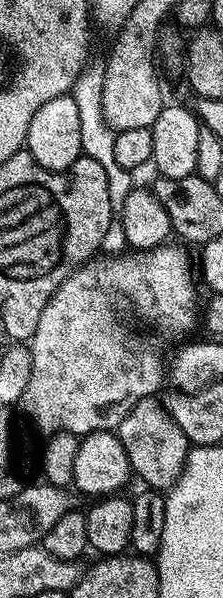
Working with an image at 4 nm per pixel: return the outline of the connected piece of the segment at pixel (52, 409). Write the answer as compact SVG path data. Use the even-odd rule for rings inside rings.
M162 245L156 247L154 251L145 251L142 253L120 254L116 257L101 257L96 261L90 261L73 271L63 281L63 285L59 285L59 289L55 289L55 293L51 297L51 301L47 301L47 309L43 309L43 317L39 317L39 325L35 329L31 340L31 350L33 360L31 361L31 381L27 381L27 393L23 393L20 406L25 407L25 411L29 414L29 419L42 431L42 436L48 437L54 431L70 431L72 435L78 437L89 435L92 431L112 431L116 432L117 427L123 421L123 417L127 417L127 413L131 413L131 409L139 401L148 399L158 394L157 390L163 387L163 363L156 359L149 351L140 351L137 347L132 347L127 340L121 339L121 323L117 320L115 312L109 308L109 294L117 291L121 287L121 291L129 299L137 299L137 307L149 319L154 319L157 323L166 323L173 331L189 331L193 326L199 323L199 311L197 307L197 287L193 284L193 275L195 279L195 267L189 264L189 259L177 247L169 247L170 245Z

